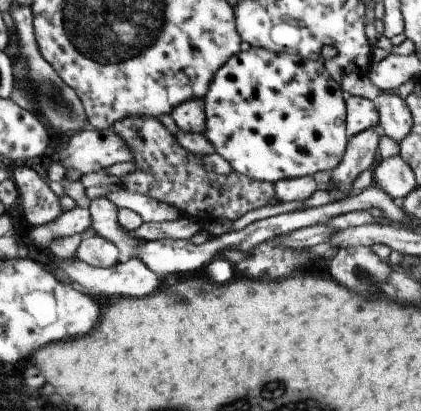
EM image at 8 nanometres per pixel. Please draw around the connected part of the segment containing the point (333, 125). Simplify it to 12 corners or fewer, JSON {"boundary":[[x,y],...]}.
{"boundary":[[252,47],[203,97],[202,135],[274,184],[350,139],[322,61]]}

